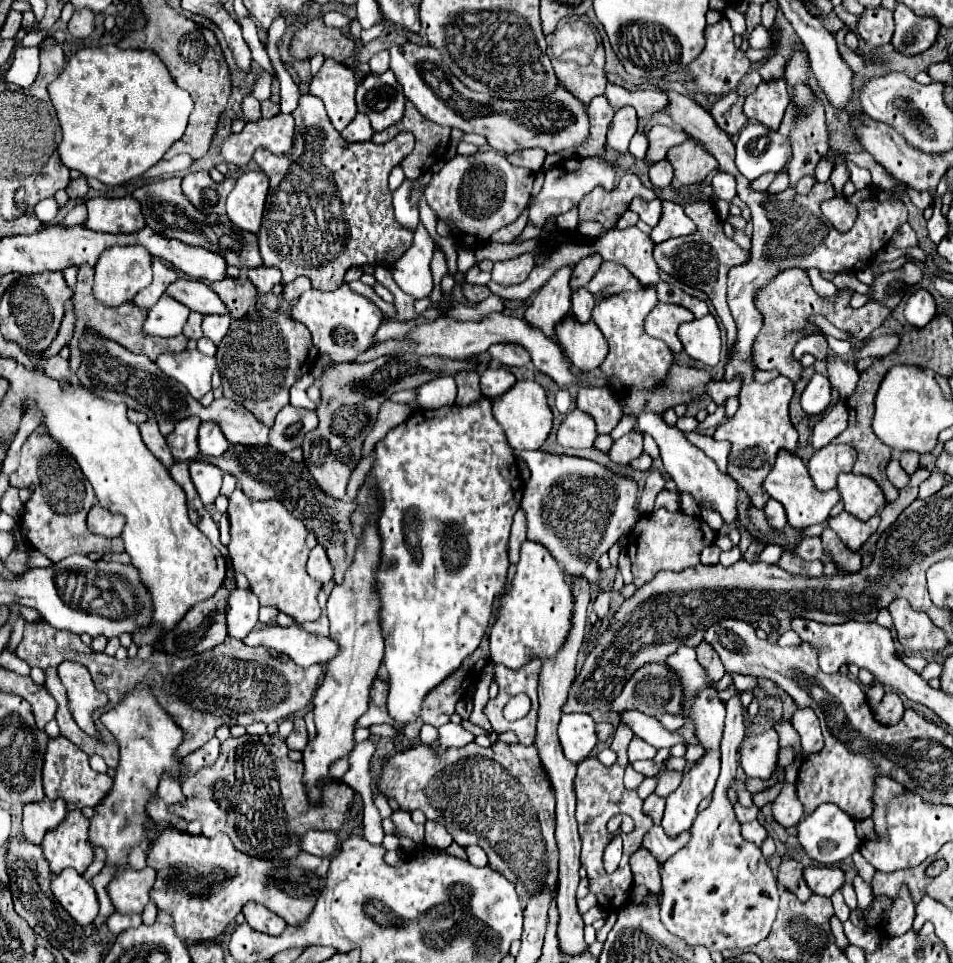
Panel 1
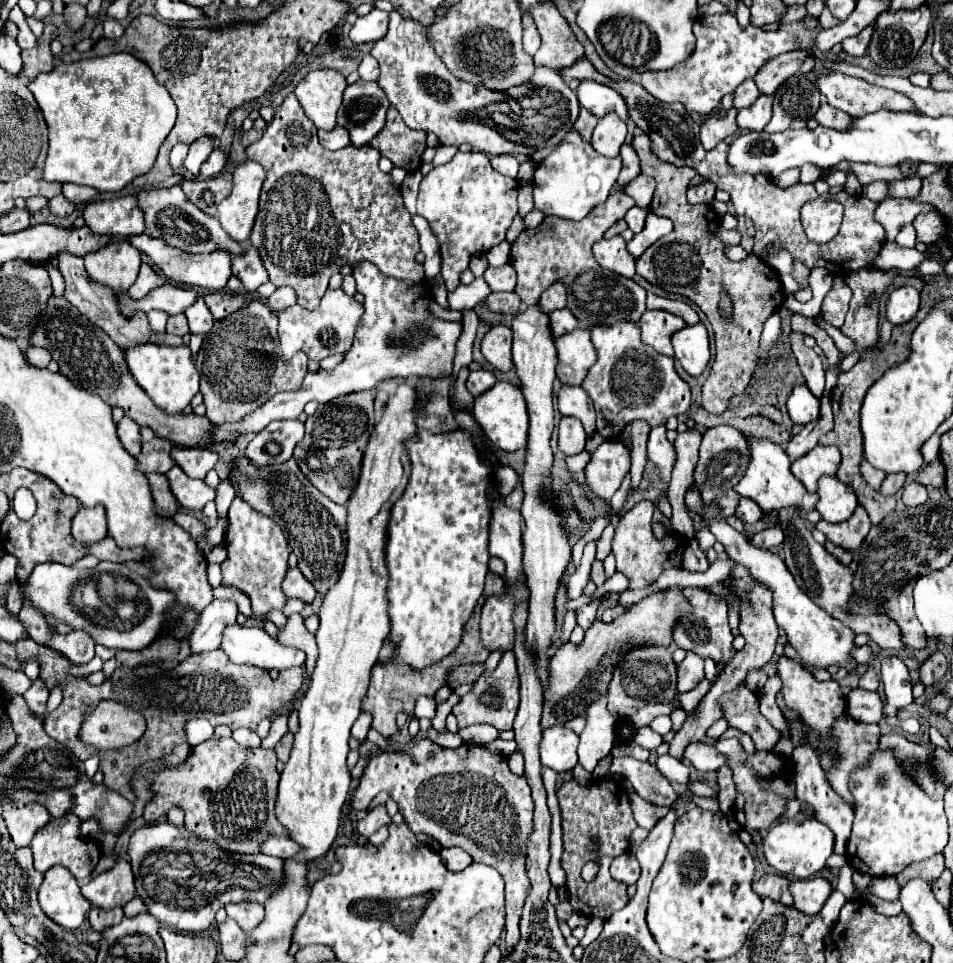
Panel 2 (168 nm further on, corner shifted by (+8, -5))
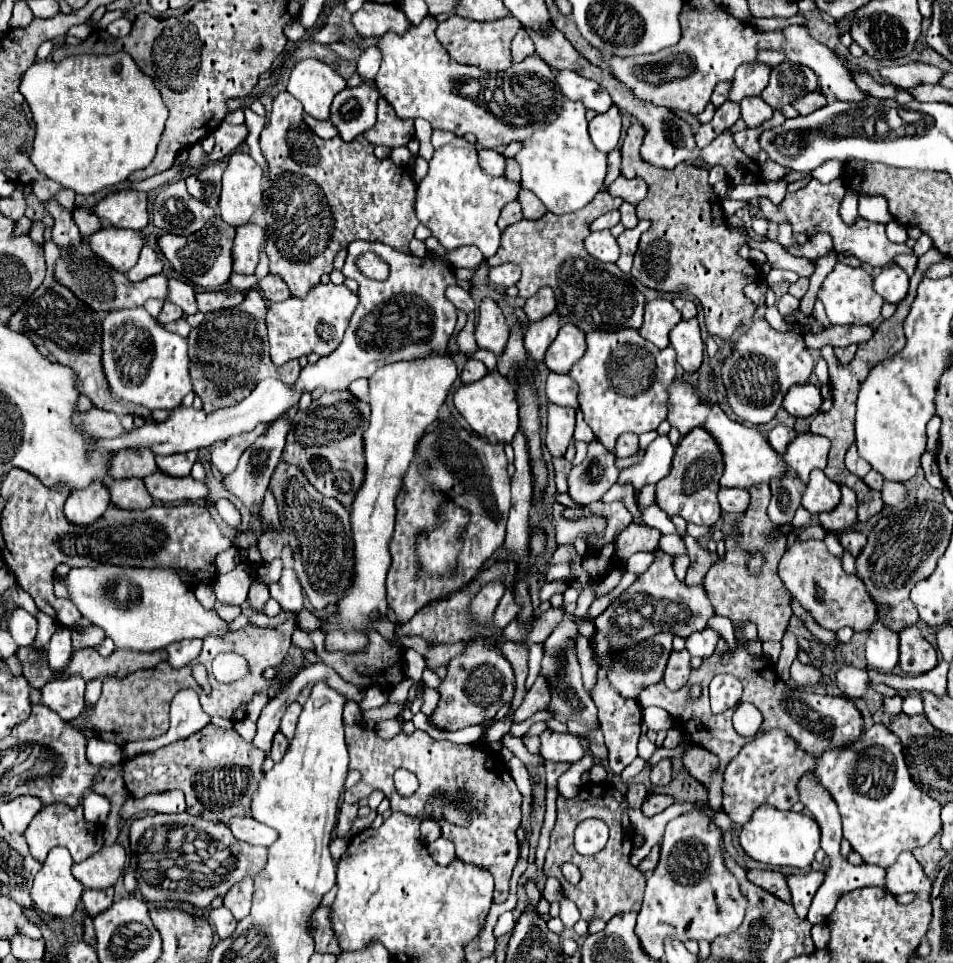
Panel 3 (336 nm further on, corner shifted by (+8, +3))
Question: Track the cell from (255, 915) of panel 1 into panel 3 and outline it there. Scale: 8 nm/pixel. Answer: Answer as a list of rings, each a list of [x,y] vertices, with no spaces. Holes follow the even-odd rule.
[[[246,875],[242,881],[234,883],[230,887],[230,891],[224,895],[224,907],[228,911],[232,911],[236,921],[244,919],[250,913],[252,893],[254,893],[254,883],[252,883],[252,877]]]

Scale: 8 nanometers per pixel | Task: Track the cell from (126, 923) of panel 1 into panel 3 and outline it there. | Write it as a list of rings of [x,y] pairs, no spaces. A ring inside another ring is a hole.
[[[108,887],[108,889],[84,889],[82,901],[84,901],[86,913],[92,917],[92,915],[106,911],[106,907],[112,905],[112,895],[114,895],[112,887]]]

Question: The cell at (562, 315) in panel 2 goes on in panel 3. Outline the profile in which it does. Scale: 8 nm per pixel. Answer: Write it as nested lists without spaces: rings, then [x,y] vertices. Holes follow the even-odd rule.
[[[554,313],[538,323],[530,323],[530,327],[524,333],[524,349],[534,363],[540,363],[544,359],[544,353],[548,345],[554,341],[558,329],[560,329],[560,317]]]

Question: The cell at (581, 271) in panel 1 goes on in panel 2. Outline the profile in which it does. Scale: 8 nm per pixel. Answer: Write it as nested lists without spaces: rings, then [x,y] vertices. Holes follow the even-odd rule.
[[[562,281],[554,283],[552,287],[548,287],[548,289],[540,295],[540,305],[542,305],[542,309],[544,309],[546,313],[550,313],[550,311],[554,311],[554,309],[566,307],[566,293],[568,293],[568,287],[566,287]]]

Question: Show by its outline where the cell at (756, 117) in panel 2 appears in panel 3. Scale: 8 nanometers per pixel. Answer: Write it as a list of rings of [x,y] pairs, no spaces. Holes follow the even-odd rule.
[[[746,97],[740,101],[742,119],[748,127],[760,127],[764,121],[768,121],[774,115],[774,109],[764,103],[760,97]]]

